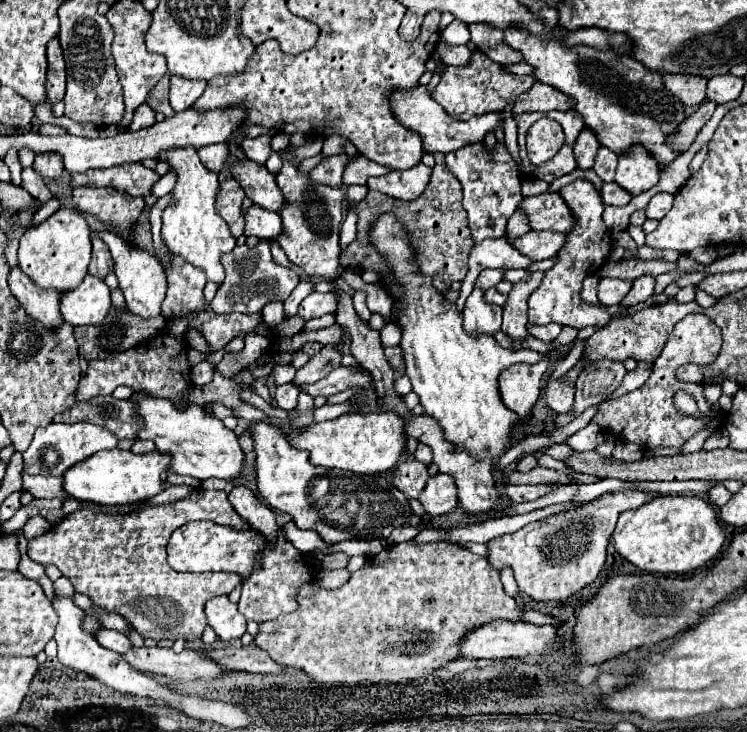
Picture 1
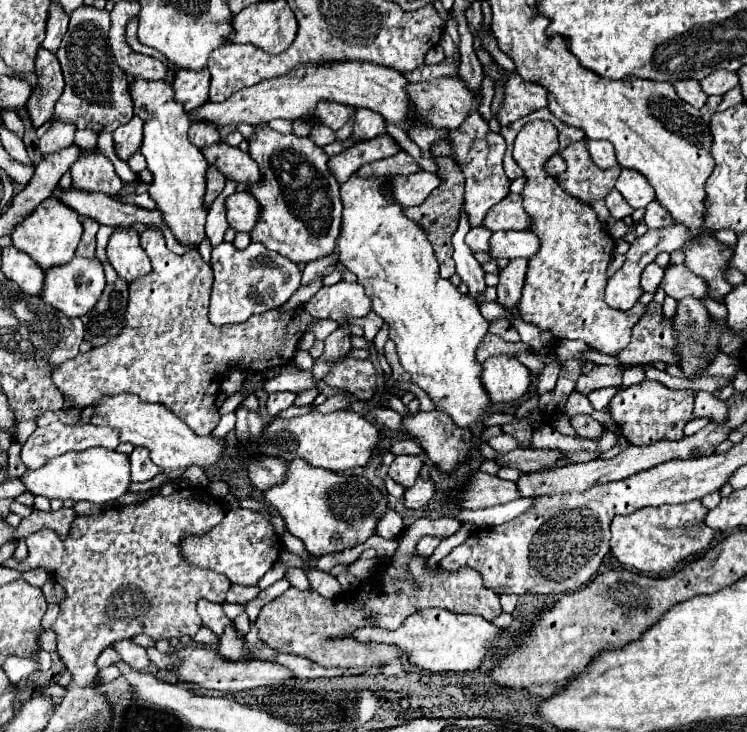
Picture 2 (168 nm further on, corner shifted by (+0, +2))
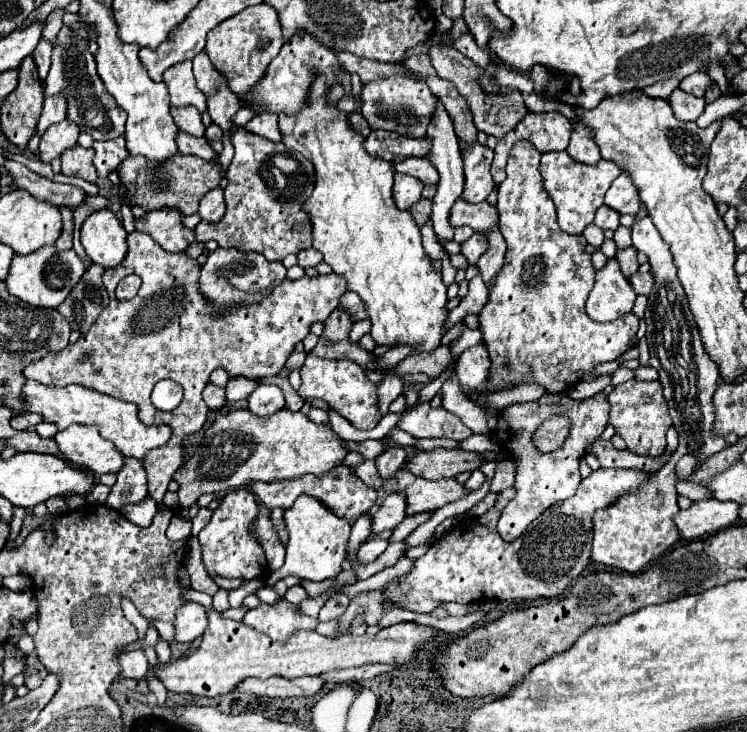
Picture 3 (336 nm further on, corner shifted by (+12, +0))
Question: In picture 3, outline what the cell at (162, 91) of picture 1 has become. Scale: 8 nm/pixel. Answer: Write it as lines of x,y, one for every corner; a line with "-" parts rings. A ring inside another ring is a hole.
58,8
58,10
50,12
50,16
48,16
46,22
44,22
42,40
50,42
52,46
56,46
56,36
58,36
58,32
60,32
60,28
62,28
62,14
64,14
64,10

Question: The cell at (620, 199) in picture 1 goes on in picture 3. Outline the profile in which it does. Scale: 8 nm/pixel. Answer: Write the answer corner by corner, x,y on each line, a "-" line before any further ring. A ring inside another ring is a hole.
600,206
598,212
596,212
596,218
594,218
594,224
602,230
610,228
610,230
616,230
618,228
618,218
620,214
608,206

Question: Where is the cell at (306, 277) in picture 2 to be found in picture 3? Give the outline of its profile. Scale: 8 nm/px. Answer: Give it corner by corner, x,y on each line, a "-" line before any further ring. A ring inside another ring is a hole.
306,248
306,250
302,250
302,252
298,254
298,266
302,266
302,268
316,266
316,264
320,264
320,262
322,262
322,256
320,256
320,252
316,252
314,248

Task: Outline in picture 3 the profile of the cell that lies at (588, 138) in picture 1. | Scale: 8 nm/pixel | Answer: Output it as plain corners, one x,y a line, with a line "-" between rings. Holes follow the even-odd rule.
546,152
540,160
540,174
544,178
544,188
550,194
550,198
556,204
558,214
558,226
568,234
582,234
588,224
592,224
596,210
604,202
604,194
624,170
610,162
600,158
598,164
580,164
568,156
568,152

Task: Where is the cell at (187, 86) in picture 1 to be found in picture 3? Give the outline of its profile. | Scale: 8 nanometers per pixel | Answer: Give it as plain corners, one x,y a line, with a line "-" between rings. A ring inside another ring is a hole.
180,62
164,72
164,82
168,86
168,94
172,106
192,104
200,112
206,110
206,96
196,88
196,80
192,74
192,62

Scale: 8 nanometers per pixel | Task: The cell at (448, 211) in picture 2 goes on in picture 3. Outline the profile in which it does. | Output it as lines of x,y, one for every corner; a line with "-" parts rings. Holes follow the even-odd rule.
424,198
418,200
418,202
410,208
410,212
412,212
416,224
422,226
422,224
428,222
428,218
430,218
430,212
432,212
432,200
424,200

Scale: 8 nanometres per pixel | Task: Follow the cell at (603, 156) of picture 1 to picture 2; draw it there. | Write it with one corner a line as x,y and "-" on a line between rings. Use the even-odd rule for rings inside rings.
588,140
588,150
590,150
590,156
594,160
594,164
602,170
608,170
608,168
614,168
618,166
616,162
616,154
614,154
614,146
606,140

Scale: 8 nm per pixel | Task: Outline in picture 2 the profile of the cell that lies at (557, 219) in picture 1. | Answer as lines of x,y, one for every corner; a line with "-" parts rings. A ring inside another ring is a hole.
508,194
508,198
504,198
504,202
496,204
488,212
488,220
484,222
484,226
492,232
528,230
532,226
532,218
526,214
522,202
524,202
524,198
520,194

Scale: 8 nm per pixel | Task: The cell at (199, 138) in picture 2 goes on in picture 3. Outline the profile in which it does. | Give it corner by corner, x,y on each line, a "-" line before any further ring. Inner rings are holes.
170,106
170,114
180,130
192,136
204,136
206,128
200,120
200,112
192,106

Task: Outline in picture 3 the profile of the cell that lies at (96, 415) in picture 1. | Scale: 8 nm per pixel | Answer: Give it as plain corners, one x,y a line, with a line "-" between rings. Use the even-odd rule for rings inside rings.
26,412
26,414
14,414
12,420
10,420
10,426
14,430
28,430
30,426
36,426
40,422
40,418
32,412

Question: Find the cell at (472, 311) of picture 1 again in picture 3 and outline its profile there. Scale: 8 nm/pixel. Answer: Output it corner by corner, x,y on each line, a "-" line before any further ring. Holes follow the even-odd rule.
434,112
432,122
428,124
426,138
432,142
432,148
430,148
430,154
426,156
426,160
430,160
432,166
440,174
440,182
438,182
438,188
436,188
436,196
432,200
432,216
430,218
432,218
436,236
442,238
442,240
452,240
454,238
454,228
448,224
448,212
450,212
454,200
464,190
464,164
462,164
462,154
460,154
458,138
454,134
454,124
452,124
448,112

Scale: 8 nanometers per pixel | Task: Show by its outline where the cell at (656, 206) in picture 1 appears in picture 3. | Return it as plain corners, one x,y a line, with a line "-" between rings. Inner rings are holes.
650,216
640,218
632,226
632,246
638,252
644,252
650,262
650,272
654,276
654,288
648,294
646,308
646,340
650,350
650,366
658,370
660,384
664,390
664,398
668,402
668,410
678,432
678,438
686,442
686,450
698,456
696,468
704,464
706,458
728,448
724,436
714,436
714,392
718,390
718,368
704,352
700,334
696,330
696,322
692,320
692,312
688,308
688,300
684,296
682,284
676,276
676,266
672,262
672,254

